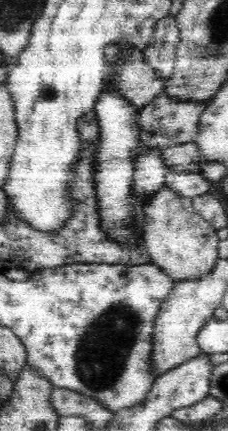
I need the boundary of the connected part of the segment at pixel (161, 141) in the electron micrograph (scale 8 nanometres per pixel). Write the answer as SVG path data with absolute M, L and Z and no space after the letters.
M165 94L157 95L147 106L139 111L139 140L144 151L148 149L164 150L172 145L191 143L195 139L199 126L200 112L209 104L209 101L196 103L195 101L177 101Z

